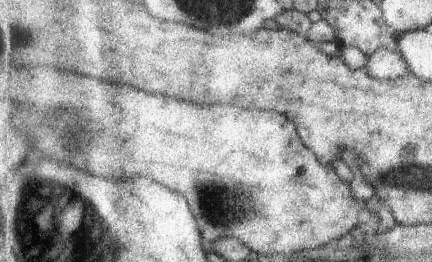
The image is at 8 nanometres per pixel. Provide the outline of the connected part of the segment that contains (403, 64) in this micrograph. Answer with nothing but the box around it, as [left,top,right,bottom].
[366,49,411,81]

